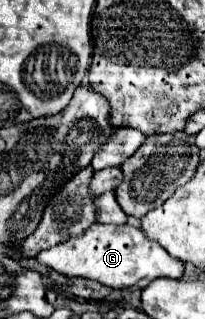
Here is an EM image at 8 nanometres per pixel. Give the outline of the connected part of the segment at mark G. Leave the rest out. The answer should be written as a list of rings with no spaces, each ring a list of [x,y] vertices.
[[[95,223],[81,237],[41,251],[35,261],[67,277],[93,279],[113,289],[145,289],[157,277],[181,279],[185,271],[183,261],[171,257],[157,241],[149,241],[141,229],[131,225]]]

